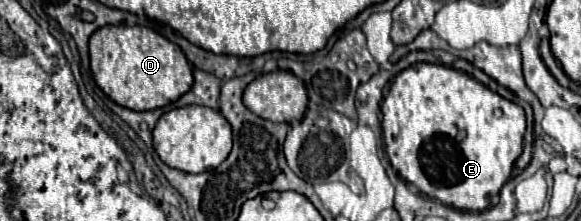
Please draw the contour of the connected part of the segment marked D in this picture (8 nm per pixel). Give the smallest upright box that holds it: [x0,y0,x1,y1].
[90,25,194,111]

